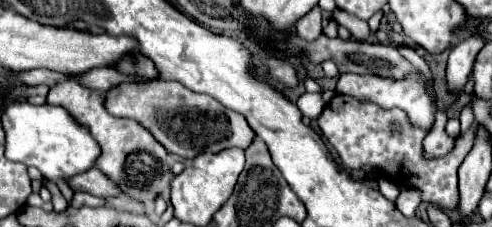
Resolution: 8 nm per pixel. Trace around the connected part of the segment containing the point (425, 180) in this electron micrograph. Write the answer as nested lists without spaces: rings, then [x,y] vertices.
[[[335,95],[331,101],[319,115],[319,127],[323,135],[329,139],[329,143],[337,149],[347,169],[361,169],[363,165],[375,165],[375,169],[389,179],[399,175],[405,181],[413,183],[409,187],[419,189],[421,199],[425,203],[433,203],[441,209],[454,209],[457,206],[459,199],[457,173],[459,165],[469,153],[469,147],[473,147],[475,125],[457,141],[455,149],[449,155],[427,161],[423,159],[421,149],[421,141],[427,133],[417,131],[417,127],[413,127],[407,121],[407,115],[403,111],[397,109],[385,111],[377,105],[361,103],[349,95]]]

